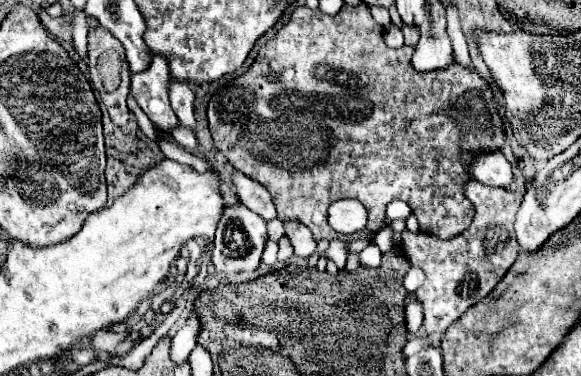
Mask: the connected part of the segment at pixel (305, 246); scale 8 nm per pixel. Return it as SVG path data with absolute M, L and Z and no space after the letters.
M296 220L284 222L284 232L294 246L294 254L298 254L302 258L310 258L316 252L316 240L304 224L300 224Z

